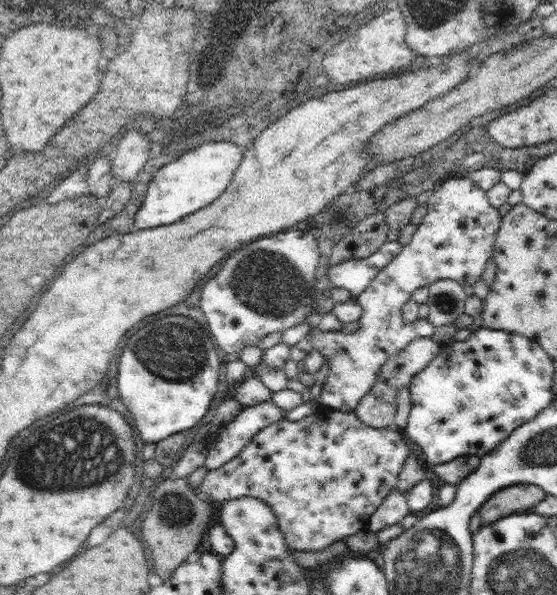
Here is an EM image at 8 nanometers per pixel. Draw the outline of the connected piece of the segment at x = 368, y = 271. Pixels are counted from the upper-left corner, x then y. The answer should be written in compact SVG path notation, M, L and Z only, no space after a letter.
M385 241L379 250L365 258L352 258L328 268L330 285L345 288L358 298L367 285L401 252L403 245L397 241Z

